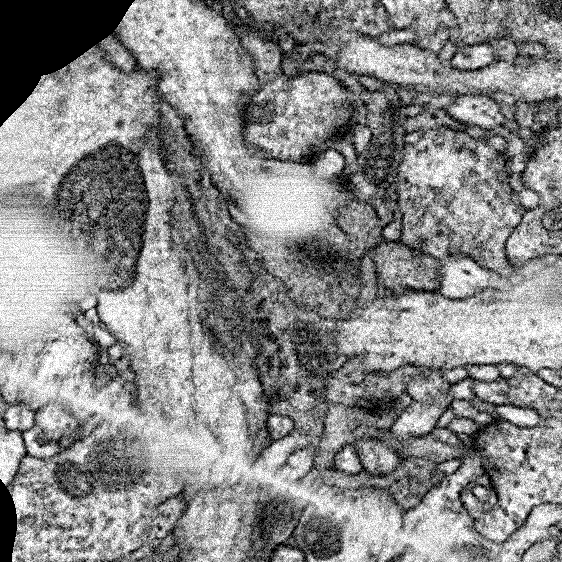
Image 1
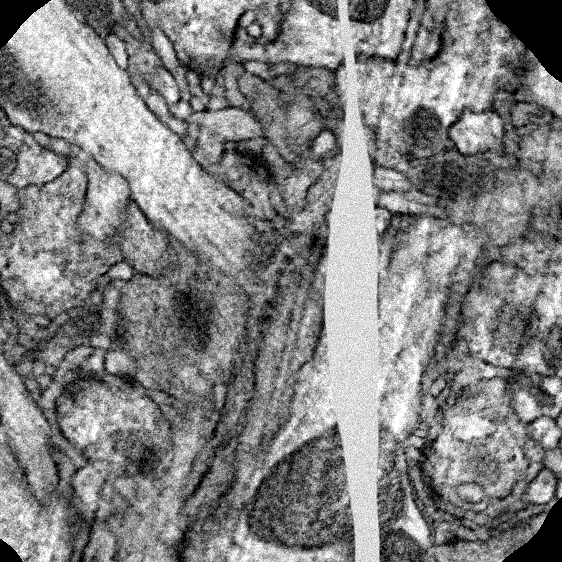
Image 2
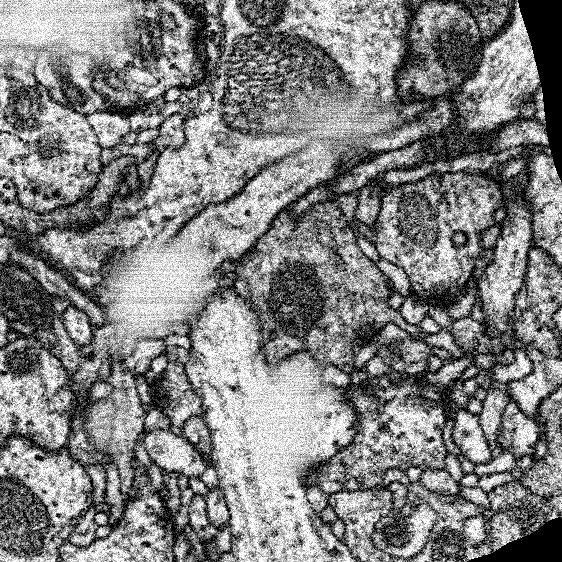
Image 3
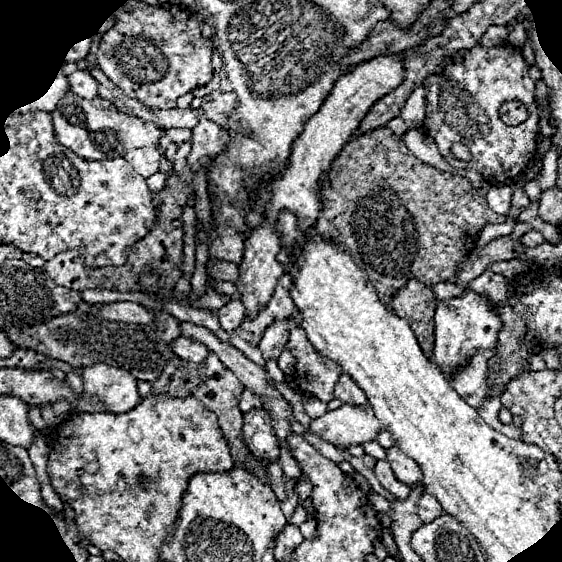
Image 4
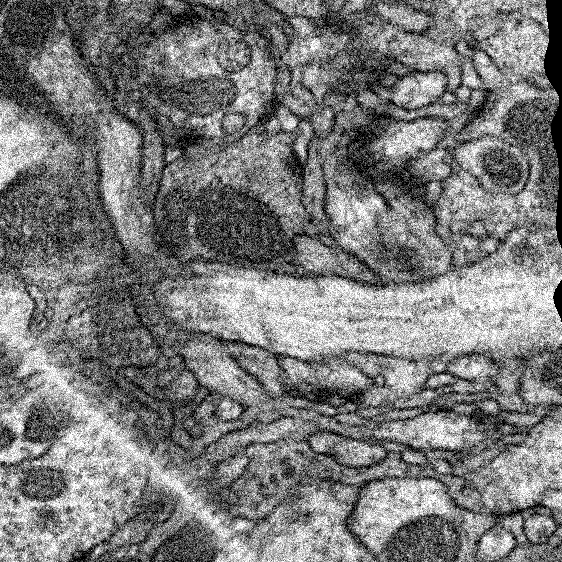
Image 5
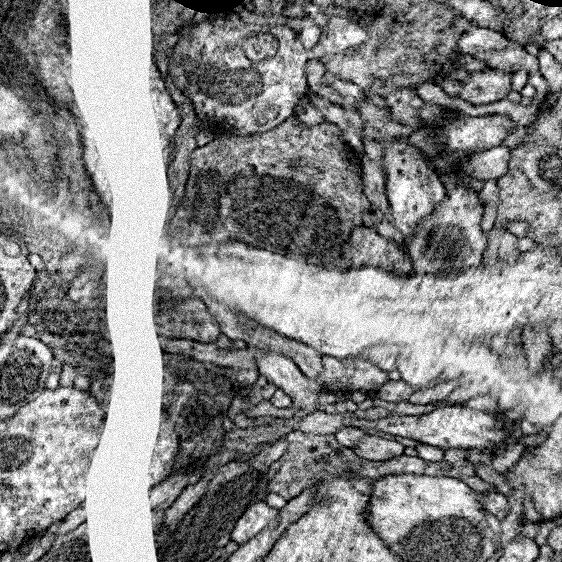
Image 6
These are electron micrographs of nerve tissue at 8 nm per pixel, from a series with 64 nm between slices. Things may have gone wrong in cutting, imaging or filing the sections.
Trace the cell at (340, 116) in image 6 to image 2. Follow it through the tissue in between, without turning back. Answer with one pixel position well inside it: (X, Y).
(94, 366)

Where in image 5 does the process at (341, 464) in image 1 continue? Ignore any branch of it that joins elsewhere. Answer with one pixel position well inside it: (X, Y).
(323, 441)

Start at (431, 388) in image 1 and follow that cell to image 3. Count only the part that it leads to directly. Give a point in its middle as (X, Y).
(195, 432)

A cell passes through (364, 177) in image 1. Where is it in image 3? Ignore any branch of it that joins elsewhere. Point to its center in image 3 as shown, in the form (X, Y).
(409, 357)

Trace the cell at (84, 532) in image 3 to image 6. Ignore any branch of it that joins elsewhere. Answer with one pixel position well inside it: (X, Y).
(497, 504)

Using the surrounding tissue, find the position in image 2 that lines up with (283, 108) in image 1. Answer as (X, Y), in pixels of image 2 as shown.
(112, 434)

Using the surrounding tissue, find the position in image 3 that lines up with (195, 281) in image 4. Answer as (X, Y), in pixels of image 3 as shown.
(103, 262)

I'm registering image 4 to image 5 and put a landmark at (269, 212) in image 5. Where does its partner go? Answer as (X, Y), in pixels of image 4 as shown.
(415, 246)

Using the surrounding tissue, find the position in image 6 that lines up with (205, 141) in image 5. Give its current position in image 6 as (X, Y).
(236, 130)

